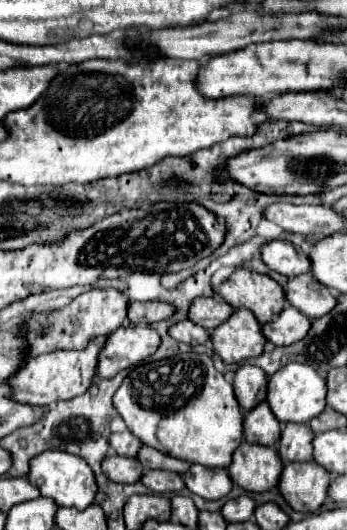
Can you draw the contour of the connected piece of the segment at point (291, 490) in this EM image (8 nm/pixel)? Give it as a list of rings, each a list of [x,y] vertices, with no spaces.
[[[285,463],[279,481],[285,501],[295,511],[317,511],[327,499],[327,489],[331,485],[331,473],[319,463]]]

